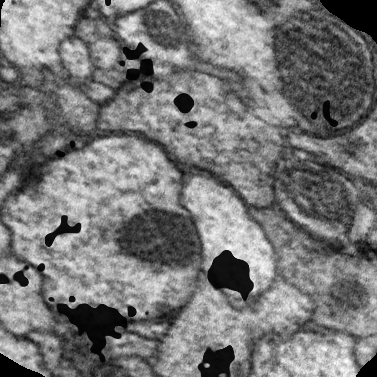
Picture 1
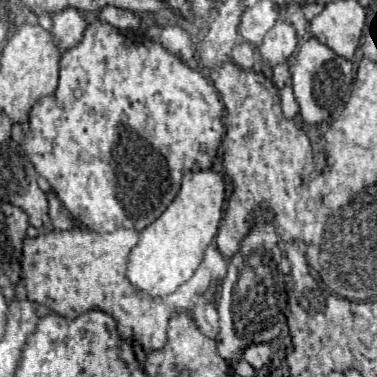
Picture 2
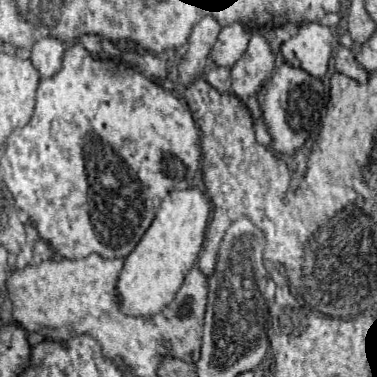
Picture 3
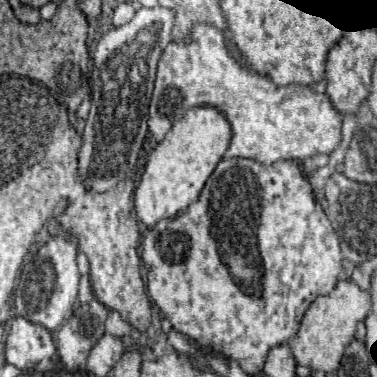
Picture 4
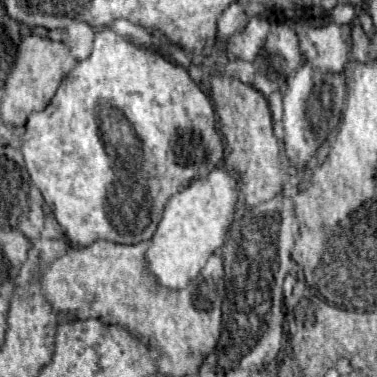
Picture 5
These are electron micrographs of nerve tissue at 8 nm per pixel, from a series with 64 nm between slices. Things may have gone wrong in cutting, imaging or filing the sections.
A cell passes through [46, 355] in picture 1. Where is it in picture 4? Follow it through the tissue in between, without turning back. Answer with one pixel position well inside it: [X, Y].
[360, 273]

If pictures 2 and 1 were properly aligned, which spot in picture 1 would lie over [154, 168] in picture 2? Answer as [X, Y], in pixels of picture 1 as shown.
[156, 223]

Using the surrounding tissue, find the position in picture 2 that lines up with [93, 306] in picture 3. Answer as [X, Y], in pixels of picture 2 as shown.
[111, 280]

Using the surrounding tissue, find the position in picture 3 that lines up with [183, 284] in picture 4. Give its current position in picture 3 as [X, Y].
[156, 127]

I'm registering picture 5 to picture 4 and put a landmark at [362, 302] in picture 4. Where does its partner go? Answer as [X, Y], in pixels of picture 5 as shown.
[0, 107]

